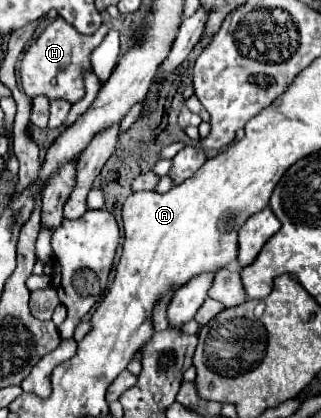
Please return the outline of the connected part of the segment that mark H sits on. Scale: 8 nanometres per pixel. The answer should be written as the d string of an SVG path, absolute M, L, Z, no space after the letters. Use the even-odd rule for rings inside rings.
M57 16L49 26L43 28L39 38L27 48L27 52L21 60L21 84L23 84L25 94L29 98L43 94L47 98L63 98L63 100L75 104L83 96L81 68L91 68L89 66L89 54L101 44L107 30L109 28L103 24L91 36L83 36L67 20ZM53 78L57 80L55 86L51 84Z

